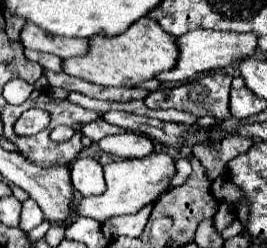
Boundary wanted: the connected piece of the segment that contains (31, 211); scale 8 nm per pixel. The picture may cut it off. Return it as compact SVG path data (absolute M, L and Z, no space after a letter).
M28 198L26 202L22 202L22 212L20 212L20 226L22 226L22 230L30 232L42 220L44 220L44 214L42 214L40 206L32 198Z

